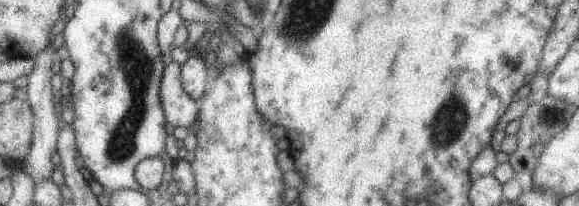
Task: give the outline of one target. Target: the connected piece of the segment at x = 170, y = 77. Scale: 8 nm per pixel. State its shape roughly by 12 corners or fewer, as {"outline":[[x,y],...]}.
{"outline":[[180,64],[163,65],[158,97],[164,121],[188,127],[197,100],[181,86]]}

